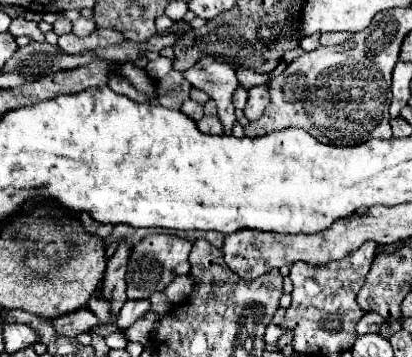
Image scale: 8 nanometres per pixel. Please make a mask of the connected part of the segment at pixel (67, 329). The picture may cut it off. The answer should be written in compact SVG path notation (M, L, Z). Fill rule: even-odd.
M85 308L85 310L77 310L73 314L61 316L61 318L53 320L51 324L53 324L53 328L55 328L57 334L63 334L67 338L75 338L77 334L87 332L93 326L97 326L99 320L97 320L97 316L89 308Z

